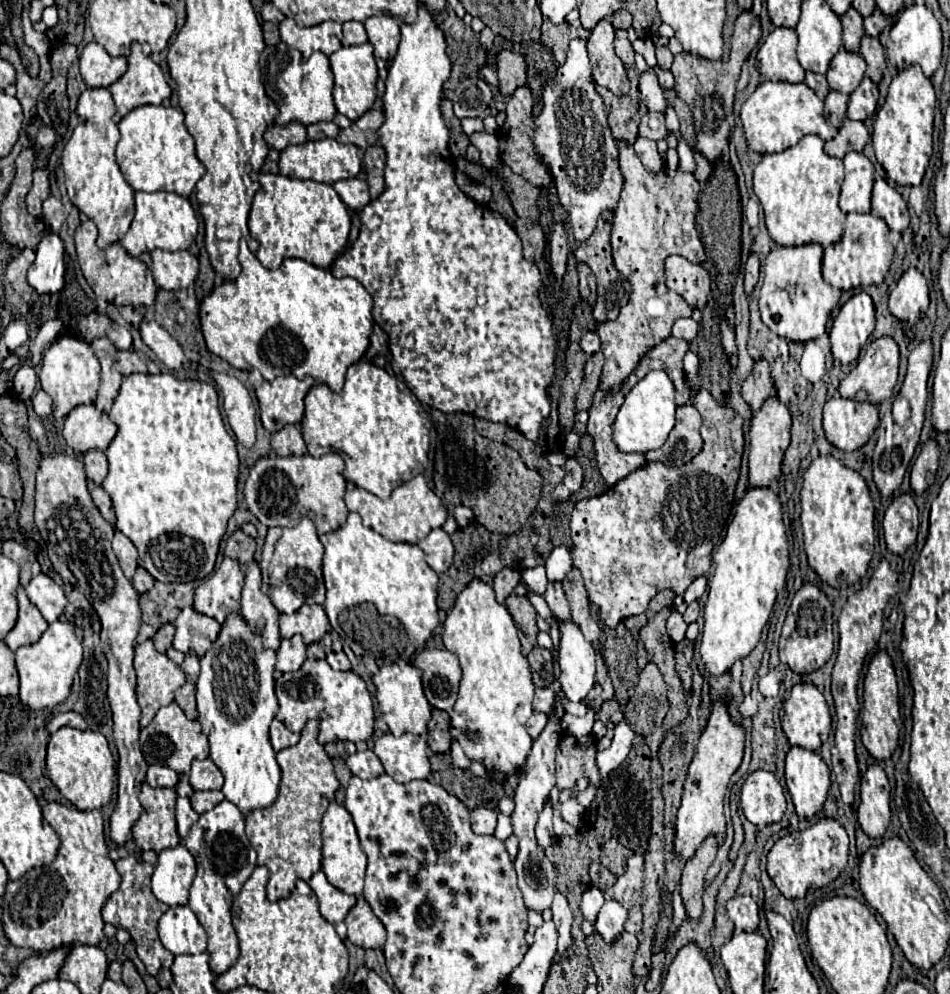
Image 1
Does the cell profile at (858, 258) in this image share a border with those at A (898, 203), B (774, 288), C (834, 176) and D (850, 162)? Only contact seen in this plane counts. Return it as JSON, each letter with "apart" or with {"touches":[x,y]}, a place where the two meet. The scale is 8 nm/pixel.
{"A":{"touches":[882,219]},"B":{"touches":[822,274]},"C":{"touches":[842,232]},"D":{"touches":[857,212]}}

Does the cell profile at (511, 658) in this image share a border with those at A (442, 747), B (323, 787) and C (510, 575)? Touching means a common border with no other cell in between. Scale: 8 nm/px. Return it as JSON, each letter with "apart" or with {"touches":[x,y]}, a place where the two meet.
{"A":{"touches":[449,731]},"B":"apart","C":{"touches":[494,595]}}

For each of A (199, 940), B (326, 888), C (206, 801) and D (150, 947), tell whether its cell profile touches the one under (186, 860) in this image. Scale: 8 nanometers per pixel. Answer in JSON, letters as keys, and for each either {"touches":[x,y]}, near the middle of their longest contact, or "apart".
{"A":{"touches":[177,905]},"B":"apart","C":"apart","D":{"touches":[151,884]}}

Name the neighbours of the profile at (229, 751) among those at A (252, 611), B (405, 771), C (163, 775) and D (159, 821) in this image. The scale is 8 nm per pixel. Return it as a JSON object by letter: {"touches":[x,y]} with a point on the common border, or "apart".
{"A":{"touches":[256,631]},"B":"apart","C":"apart","D":"apart"}

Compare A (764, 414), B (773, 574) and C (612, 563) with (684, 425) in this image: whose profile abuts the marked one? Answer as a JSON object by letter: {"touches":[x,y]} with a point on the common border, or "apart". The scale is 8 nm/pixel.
{"A":"apart","B":"apart","C":{"touches":[696,454]}}

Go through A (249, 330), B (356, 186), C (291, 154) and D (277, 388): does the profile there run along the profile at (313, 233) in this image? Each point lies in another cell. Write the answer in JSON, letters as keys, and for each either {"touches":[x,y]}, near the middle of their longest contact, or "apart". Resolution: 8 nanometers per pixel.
{"A":{"touches":[289,257]},"B":{"touches":[340,198]},"C":{"touches":[305,179]},"D":"apart"}

